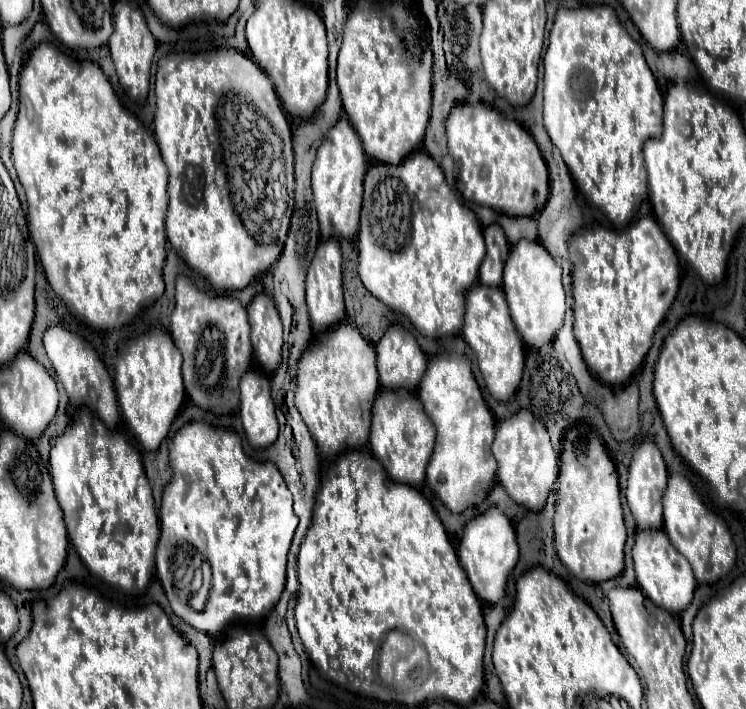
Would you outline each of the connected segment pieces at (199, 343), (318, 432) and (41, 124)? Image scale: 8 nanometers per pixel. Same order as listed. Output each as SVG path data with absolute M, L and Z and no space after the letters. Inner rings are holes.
M188 278L176 280L176 306L170 316L170 336L182 352L182 378L190 400L212 412L228 414L238 410L238 382L252 362L250 324L246 308L236 298L214 300L198 290Z
M340 324L336 332L328 332L328 336L316 336L312 340L312 348L304 352L304 360L300 360L300 376L296 380L296 408L308 426L318 450L322 456L334 456L340 448L364 448L370 432L372 404L380 392L378 372L376 372L376 352L370 342L362 338L356 328L350 324Z
M40 44L26 66L20 72L20 112L14 126L14 138L12 138L12 160L18 172L18 180L24 186L26 202L28 202L28 230L30 238L36 246L40 264L46 272L46 280L56 292L56 296L62 300L68 312L72 312L80 322L88 324L94 330L112 330L122 328L126 324L132 324L136 316L154 304L164 294L164 280L162 280L162 266L166 258L166 232L164 232L164 216L168 206L168 170L164 168L164 162L160 160L160 150L156 148L154 136L142 126L142 122L132 116L128 110L122 108L120 100L116 98L112 84L100 70L96 62L88 60L72 60L60 50ZM122 312L126 312L126 320L120 320Z

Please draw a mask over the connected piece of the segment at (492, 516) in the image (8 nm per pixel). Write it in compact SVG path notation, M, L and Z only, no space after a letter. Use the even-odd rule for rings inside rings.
M490 508L486 514L476 516L472 522L466 524L464 536L458 544L458 558L468 574L476 596L484 604L498 604L506 596L508 576L518 562L518 542L510 520L498 508Z

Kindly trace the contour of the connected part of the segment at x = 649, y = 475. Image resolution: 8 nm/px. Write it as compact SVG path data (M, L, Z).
M644 442L628 468L628 486L626 486L626 502L628 508L636 520L636 528L640 530L660 530L662 528L662 496L664 496L664 488L668 482L668 472L666 472L666 464L662 460L660 450L656 448L654 442Z

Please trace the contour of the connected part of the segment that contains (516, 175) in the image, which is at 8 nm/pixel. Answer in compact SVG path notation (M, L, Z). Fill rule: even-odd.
M458 104L448 116L446 136L460 170L460 190L470 194L468 200L506 216L536 216L544 208L550 192L548 168L532 136L516 122L504 120L484 104Z

